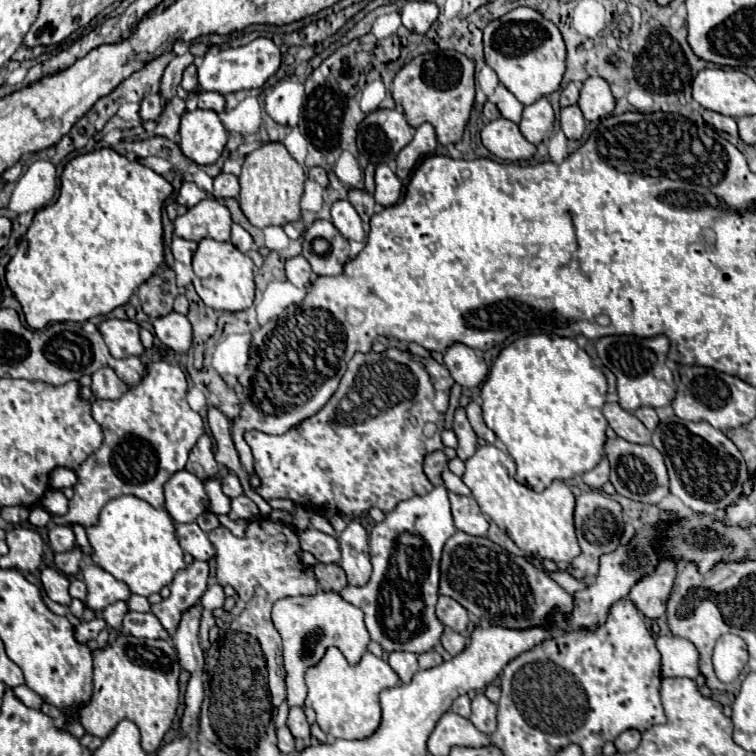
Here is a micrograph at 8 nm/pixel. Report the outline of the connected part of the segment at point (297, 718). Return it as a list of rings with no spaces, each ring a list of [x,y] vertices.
[[[290,707],[288,727],[290,727],[290,731],[292,731],[294,737],[310,741],[310,725],[308,725],[306,715],[304,715],[304,711],[300,707]]]

